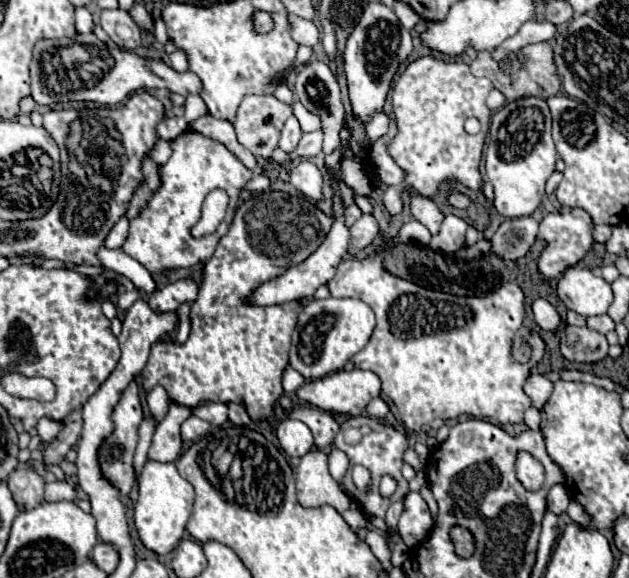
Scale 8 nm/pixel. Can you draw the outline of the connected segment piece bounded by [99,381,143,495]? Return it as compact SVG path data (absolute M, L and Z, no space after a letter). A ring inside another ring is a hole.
M133 381L125 391L121 401L117 403L115 411L113 411L113 423L115 423L115 431L105 439L103 447L99 449L99 463L103 469L103 475L107 479L111 479L111 483L115 483L115 487L119 487L121 495L129 495L133 485L135 485L135 469L133 469L133 455L135 455L135 447L137 447L137 429L143 421L143 411L141 411L141 403L139 403L139 387Z

